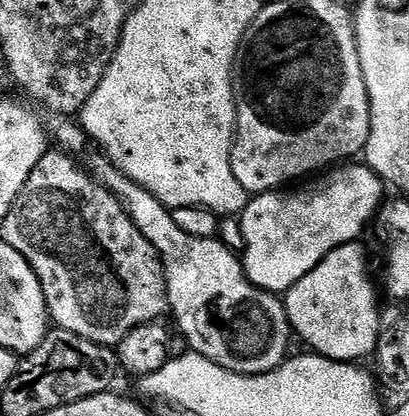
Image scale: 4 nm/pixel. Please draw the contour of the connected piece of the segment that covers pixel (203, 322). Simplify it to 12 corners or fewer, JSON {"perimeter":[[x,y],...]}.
{"perimeter":[[95,153],[166,268],[189,350],[241,375],[291,354],[286,304],[218,237],[171,208]]}

